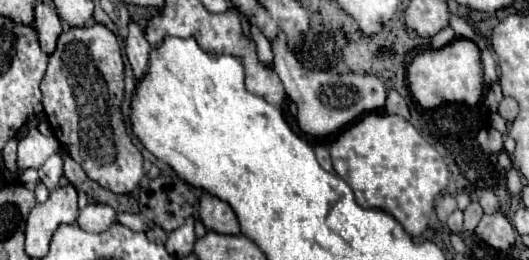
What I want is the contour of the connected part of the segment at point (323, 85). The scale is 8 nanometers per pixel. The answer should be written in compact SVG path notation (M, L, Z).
M278 32L270 42L274 52L274 72L282 80L286 94L298 104L298 124L302 132L312 136L330 136L346 128L350 122L360 118L366 112L384 108L386 88L384 82L368 74L334 74L324 70L306 70L288 48L284 32Z

